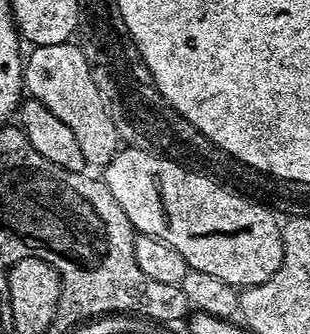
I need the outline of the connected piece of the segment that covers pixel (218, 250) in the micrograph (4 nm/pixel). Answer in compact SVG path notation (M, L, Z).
M126 147L119 150L112 162L106 164L104 182L112 197L120 201L120 209L128 213L128 221L134 226L135 232L151 235L172 245L172 249L184 257L189 270L220 277L220 281L239 289L268 281L268 277L280 269L282 260L282 223L279 216L265 203L239 194L221 182L213 183L214 179L209 174L186 174L181 167L181 163L169 157Z

